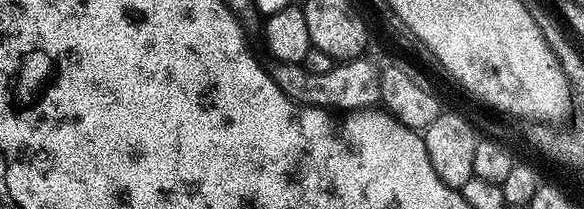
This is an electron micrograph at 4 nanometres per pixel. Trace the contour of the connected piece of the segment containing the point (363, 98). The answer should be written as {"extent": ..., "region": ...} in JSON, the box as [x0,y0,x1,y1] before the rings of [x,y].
{"extent":[275,59,380,111],"region":[[[365,59],[341,61],[333,64],[326,75],[311,73],[300,65],[289,65],[275,74],[278,87],[287,97],[302,105],[314,105],[329,111],[355,111],[372,107],[380,99],[380,74],[377,66],[372,66]]]}

